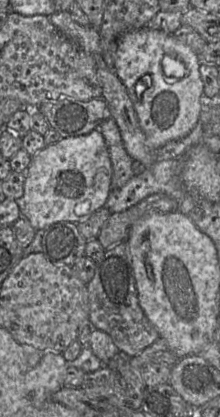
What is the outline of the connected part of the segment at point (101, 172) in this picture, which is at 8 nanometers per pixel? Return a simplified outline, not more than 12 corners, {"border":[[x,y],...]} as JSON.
{"border":[[99,129],[32,156],[22,217],[35,230],[106,206],[110,154]]}

